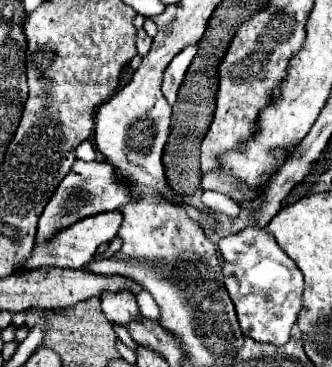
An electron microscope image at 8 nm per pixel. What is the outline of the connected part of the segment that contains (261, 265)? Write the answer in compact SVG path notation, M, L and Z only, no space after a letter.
M246 226L236 234L220 238L220 254L224 258L224 286L236 306L244 336L258 342L286 344L298 312L304 308L304 278L294 260L278 246L276 238L260 226Z

